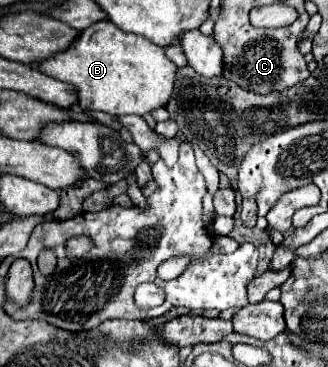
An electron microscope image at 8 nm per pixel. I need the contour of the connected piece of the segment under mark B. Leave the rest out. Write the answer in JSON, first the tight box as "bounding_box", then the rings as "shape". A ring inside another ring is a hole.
{"bounding_box":[36,21,178,115],"shape":[[[100,21],[88,29],[84,29],[78,37],[78,41],[72,43],[72,47],[64,53],[58,53],[56,57],[46,59],[44,63],[36,65],[42,73],[64,81],[64,83],[72,83],[74,87],[78,87],[78,95],[80,95],[80,107],[88,109],[88,111],[104,111],[110,115],[146,115],[154,109],[166,107],[168,101],[172,99],[174,93],[174,83],[176,83],[176,73],[178,67],[166,57],[162,47],[156,47],[154,43],[150,43],[148,39],[140,37],[140,35],[132,35],[132,33],[124,33],[120,31],[112,21]]]}

